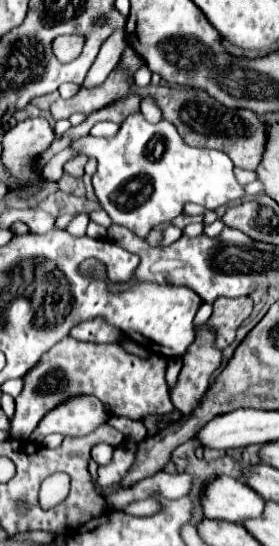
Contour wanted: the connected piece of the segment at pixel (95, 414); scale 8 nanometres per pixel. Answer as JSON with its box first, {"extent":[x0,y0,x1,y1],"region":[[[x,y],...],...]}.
{"extent":[30,396,108,444],"region":[[[78,396],[64,406],[56,406],[44,422],[32,432],[30,440],[40,444],[48,434],[62,434],[62,436],[86,436],[94,432],[98,426],[108,422],[106,408],[92,396]]]}

